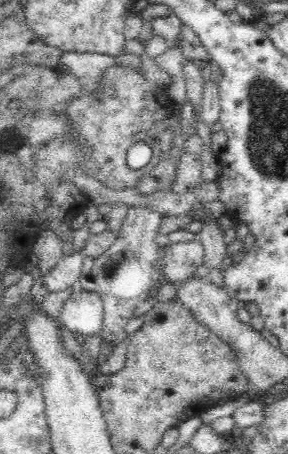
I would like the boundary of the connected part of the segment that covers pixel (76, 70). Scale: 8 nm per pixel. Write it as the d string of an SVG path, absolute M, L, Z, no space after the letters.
M62 52L58 58L56 70L72 73L82 83L83 92L94 92L102 72L114 63L114 58L107 54L93 52Z

